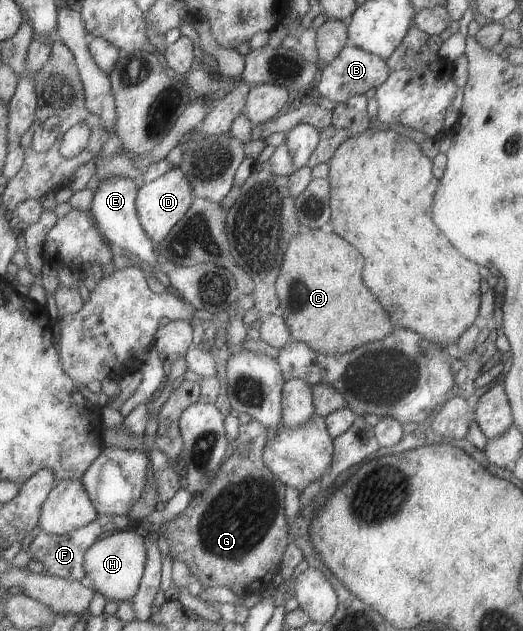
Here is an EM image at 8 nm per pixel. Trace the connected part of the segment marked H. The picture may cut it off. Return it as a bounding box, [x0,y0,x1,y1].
[85,530,149,601]

